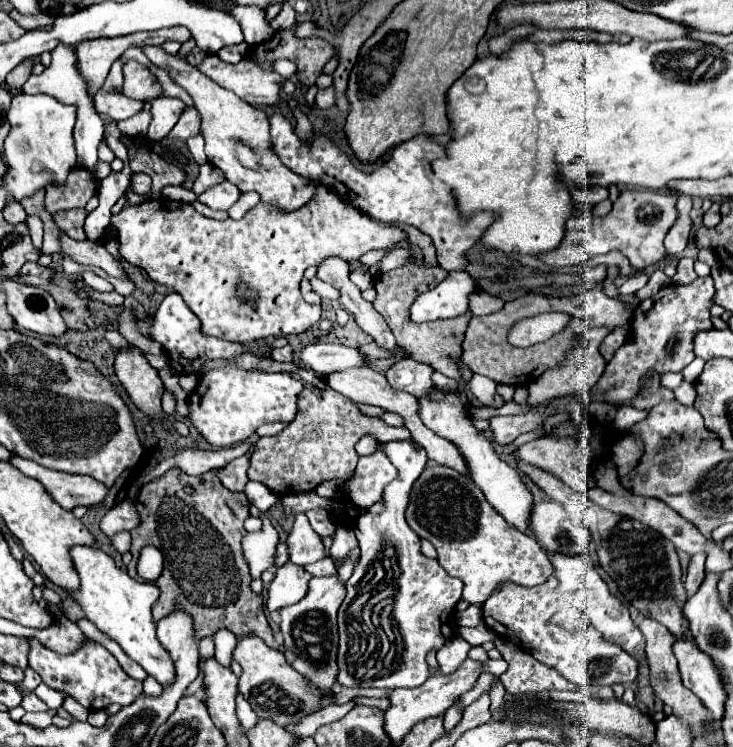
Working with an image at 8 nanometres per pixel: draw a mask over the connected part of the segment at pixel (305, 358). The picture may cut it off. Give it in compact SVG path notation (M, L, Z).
M311 343L301 349L299 363L315 373L333 373L349 367L365 367L365 359L355 347L333 343Z

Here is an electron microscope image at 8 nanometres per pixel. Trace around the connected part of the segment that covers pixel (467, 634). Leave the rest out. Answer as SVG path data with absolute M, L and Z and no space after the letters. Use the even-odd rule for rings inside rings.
M485 623L483 625L477 625L477 627L460 627L460 636L469 645L483 645L483 643L495 639L493 629L489 629Z

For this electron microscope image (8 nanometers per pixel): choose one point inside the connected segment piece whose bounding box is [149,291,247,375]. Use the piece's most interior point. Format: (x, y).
(175, 327)

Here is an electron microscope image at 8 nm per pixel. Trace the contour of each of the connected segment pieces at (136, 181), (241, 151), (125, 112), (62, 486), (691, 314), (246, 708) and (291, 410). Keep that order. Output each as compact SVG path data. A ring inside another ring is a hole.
M133 173L131 175L131 187L137 191L137 193L141 193L141 195L145 195L145 193L149 193L149 187L151 187L151 179L147 177L147 175L143 175L143 173Z
M237 145L237 149L235 149L235 157L241 161L241 165L257 169L257 155L255 155L247 145Z
M99 89L95 93L94 102L99 113L105 113L105 115L113 117L115 121L123 121L123 119L127 119L143 109L141 101L129 99L125 95L113 95L113 93L107 93L103 89Z
M17 455L13 457L11 465L15 465L27 477L41 481L45 491L53 497L53 501L57 501L57 505L61 505L67 511L79 505L91 507L95 503L101 503L107 495L107 487L87 475L69 475L61 471L51 471L37 465L35 461Z
M697 277L693 283L683 287L667 285L657 293L657 299L653 301L651 309L643 313L643 319L631 321L629 341L625 327L611 331L601 343L601 355L605 357L605 361L609 361L609 357L613 359L607 363L601 379L589 389L587 397L583 399L583 405L589 405L589 401L601 403L605 399L609 403L627 403L635 395L639 395L645 383L645 375L649 371L655 371L657 375L683 371L683 367L687 367L695 359L693 337L699 331L707 331L713 327L709 313L713 305L713 293L713 277ZM625 341L627 345L623 345Z
M237 693L237 717L241 721L243 731L255 727L255 723L259 721L257 715L255 715L255 711L251 709L251 705L245 701L245 697L241 697L241 693Z
M223 367L201 375L199 387L189 395L189 421L213 447L233 447L251 437L259 425L273 421L293 421L297 413L297 399L303 391L303 383L293 379L289 373L261 373L241 371L237 367Z

